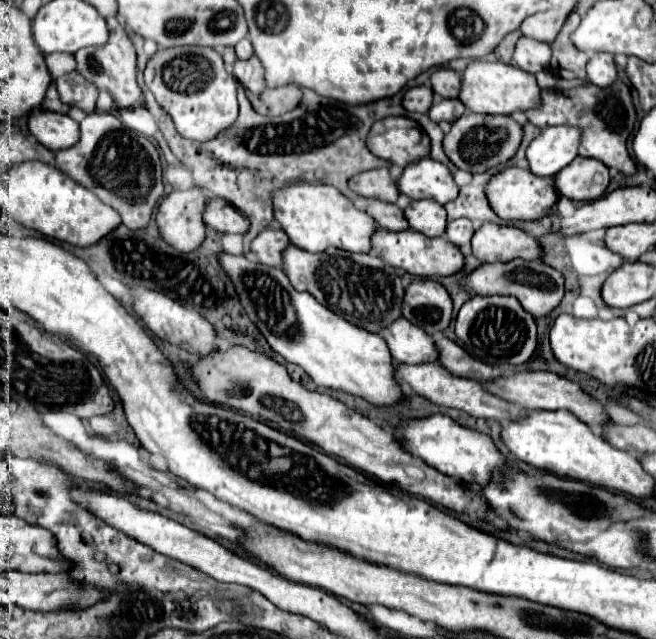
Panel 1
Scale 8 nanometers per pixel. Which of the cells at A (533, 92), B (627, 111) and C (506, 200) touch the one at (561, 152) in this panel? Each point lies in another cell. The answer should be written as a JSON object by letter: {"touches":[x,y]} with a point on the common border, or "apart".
{"A":"apart","B":{"touches":[568,125]},"C":{"touches":[539,175]}}

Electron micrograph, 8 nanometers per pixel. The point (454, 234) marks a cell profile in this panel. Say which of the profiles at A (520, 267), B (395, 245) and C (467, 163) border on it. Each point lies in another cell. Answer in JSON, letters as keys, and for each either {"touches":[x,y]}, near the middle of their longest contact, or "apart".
{"A":"apart","B":{"touches":[450,241]},"C":"apart"}

